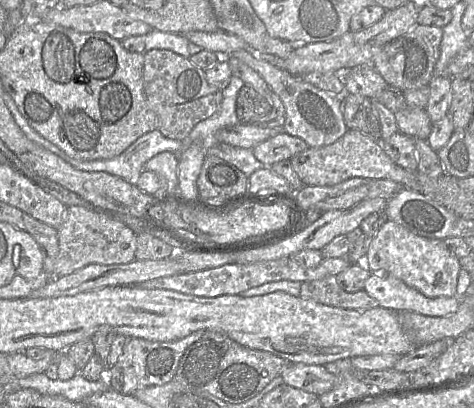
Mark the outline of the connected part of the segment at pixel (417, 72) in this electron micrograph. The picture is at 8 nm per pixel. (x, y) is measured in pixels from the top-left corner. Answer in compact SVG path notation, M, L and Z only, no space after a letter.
M417 23L406 33L381 47L373 57L371 65L388 85L401 91L428 86L434 77L442 36L441 27Z

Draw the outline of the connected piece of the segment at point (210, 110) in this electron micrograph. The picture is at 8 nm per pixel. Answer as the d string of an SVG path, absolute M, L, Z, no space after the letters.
M151 49L144 52L144 94L151 109L158 117L158 129L167 138L184 140L202 120L212 116L223 100L220 89L207 82L205 71L194 65L189 58L167 49Z

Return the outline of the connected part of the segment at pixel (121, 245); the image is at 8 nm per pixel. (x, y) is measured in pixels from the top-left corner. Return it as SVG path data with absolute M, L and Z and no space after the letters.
M82 206L67 207L65 219L56 229L59 253L54 262L55 277L63 277L90 264L126 264L135 259L136 235L109 213Z

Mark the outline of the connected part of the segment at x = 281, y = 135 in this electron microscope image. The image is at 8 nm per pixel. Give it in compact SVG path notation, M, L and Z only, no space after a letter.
M283 130L253 148L256 159L265 166L282 160L290 160L305 151L308 145L300 138L291 136Z

